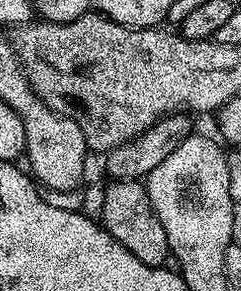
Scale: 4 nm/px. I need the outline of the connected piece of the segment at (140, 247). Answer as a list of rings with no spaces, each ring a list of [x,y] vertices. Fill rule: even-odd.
[[[118,179],[108,184],[105,191],[105,200],[101,203],[100,222],[107,233],[127,249],[143,265],[148,267],[164,267],[170,258],[167,245],[167,233],[163,233],[163,225],[155,213],[149,200],[149,193],[144,182],[135,179]]]

